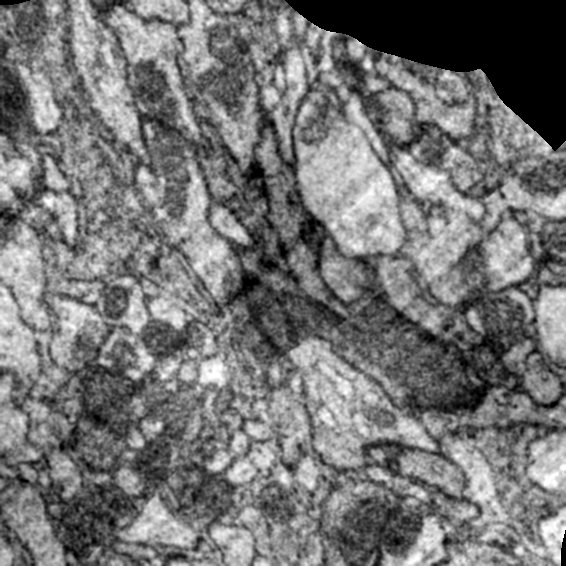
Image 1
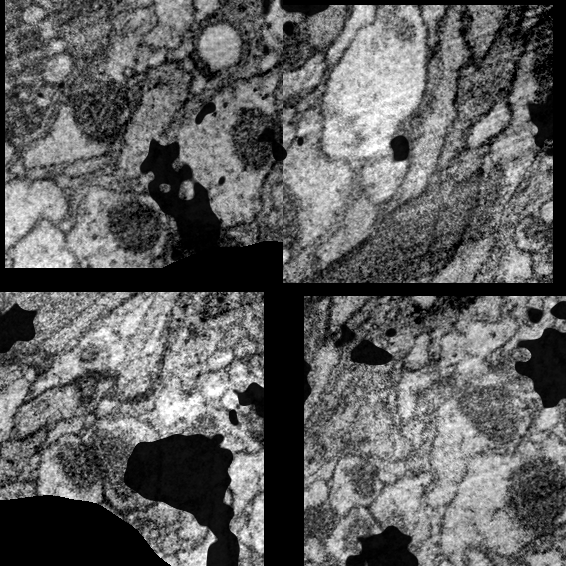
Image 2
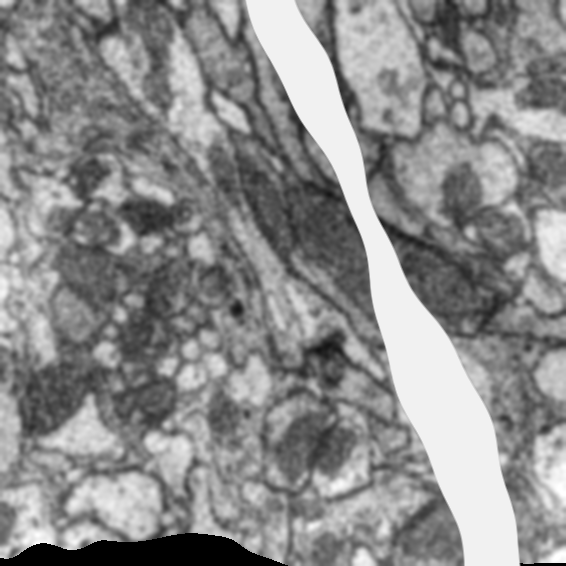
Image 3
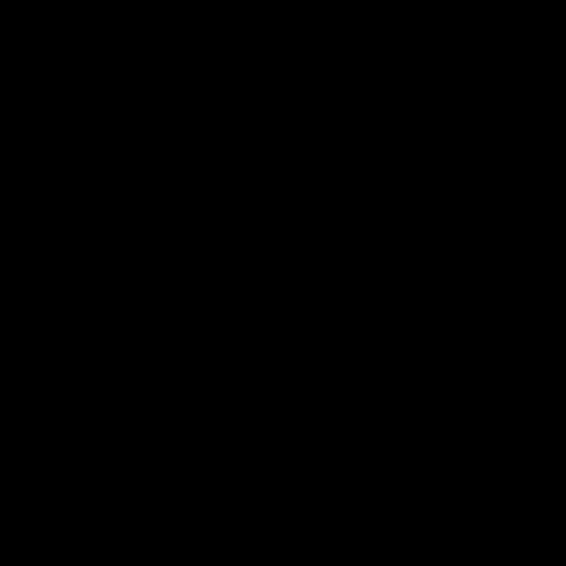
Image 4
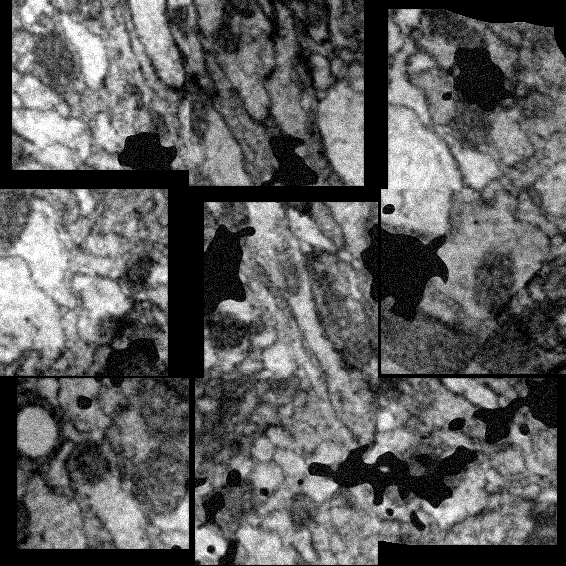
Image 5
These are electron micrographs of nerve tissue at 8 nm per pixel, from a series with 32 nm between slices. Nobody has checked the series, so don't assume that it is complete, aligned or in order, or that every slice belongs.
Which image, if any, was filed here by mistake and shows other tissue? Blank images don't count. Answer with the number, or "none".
none

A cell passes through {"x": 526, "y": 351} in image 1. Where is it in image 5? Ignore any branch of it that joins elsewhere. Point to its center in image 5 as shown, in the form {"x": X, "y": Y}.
{"x": 565, "y": 323}

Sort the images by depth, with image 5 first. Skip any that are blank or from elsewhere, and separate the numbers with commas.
5, 3, 2, 1

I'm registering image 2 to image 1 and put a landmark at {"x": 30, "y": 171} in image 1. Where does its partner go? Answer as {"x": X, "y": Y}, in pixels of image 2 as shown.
{"x": 440, "y": 348}

